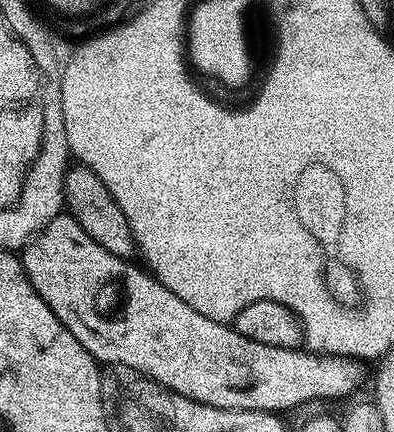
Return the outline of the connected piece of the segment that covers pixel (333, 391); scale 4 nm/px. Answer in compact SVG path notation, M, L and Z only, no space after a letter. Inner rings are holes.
M59 214L56 218L52 218L49 226L38 233L25 248L21 249L20 259L30 281L40 294L40 298L44 298L44 302L48 302L52 314L56 314L56 318L60 318L60 322L64 322L64 326L68 326L68 330L72 330L76 342L80 342L80 346L84 346L84 350L88 350L88 354L92 354L99 365L114 364L110 366L118 370L130 368L133 372L138 372L141 376L147 376L149 380L155 380L158 384L172 389L176 394L184 394L184 398L192 398L196 402L204 402L208 406L216 406L224 410L260 410L261 412L286 414L289 408L294 408L297 404L310 404L313 400L338 400L341 396L356 391L358 383L362 380L363 365L357 361L343 357L324 357L309 350L297 348L264 346L264 342L252 342L252 338L244 338L244 334L240 334L230 324L221 324L212 318L204 318L204 314L192 310L192 306L188 306L188 302L176 298L176 294L172 294L172 290L168 290L168 286L164 286L156 277L151 276L145 267L139 266L137 268L136 265L129 264L131 261L127 257L117 256L104 250L104 246L100 246L100 242L92 242L92 238L88 238L88 234L84 234L84 230L80 230L80 222L76 222L68 214Z

